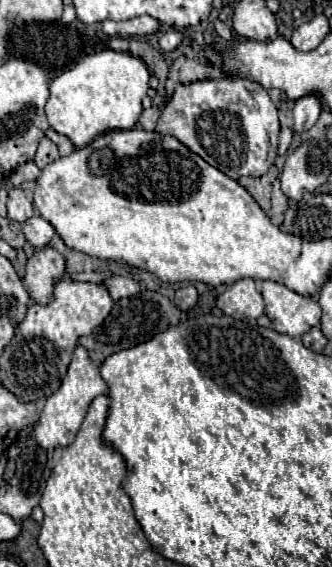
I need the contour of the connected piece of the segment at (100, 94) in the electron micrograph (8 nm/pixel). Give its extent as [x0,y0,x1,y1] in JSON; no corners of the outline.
[45,49,149,147]

